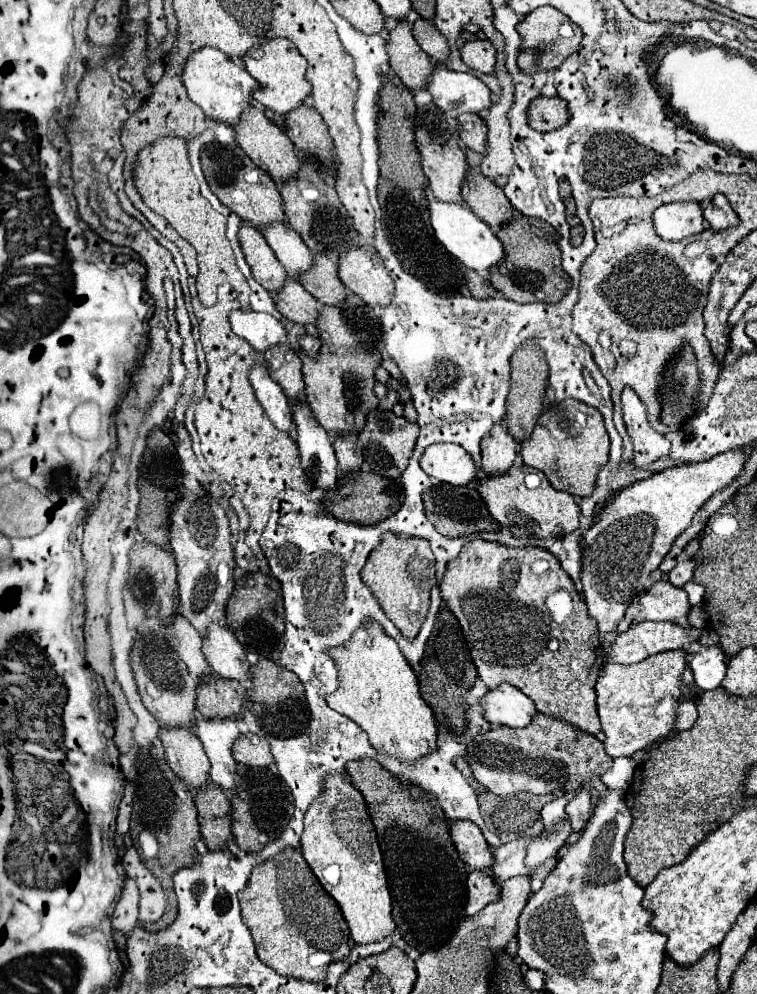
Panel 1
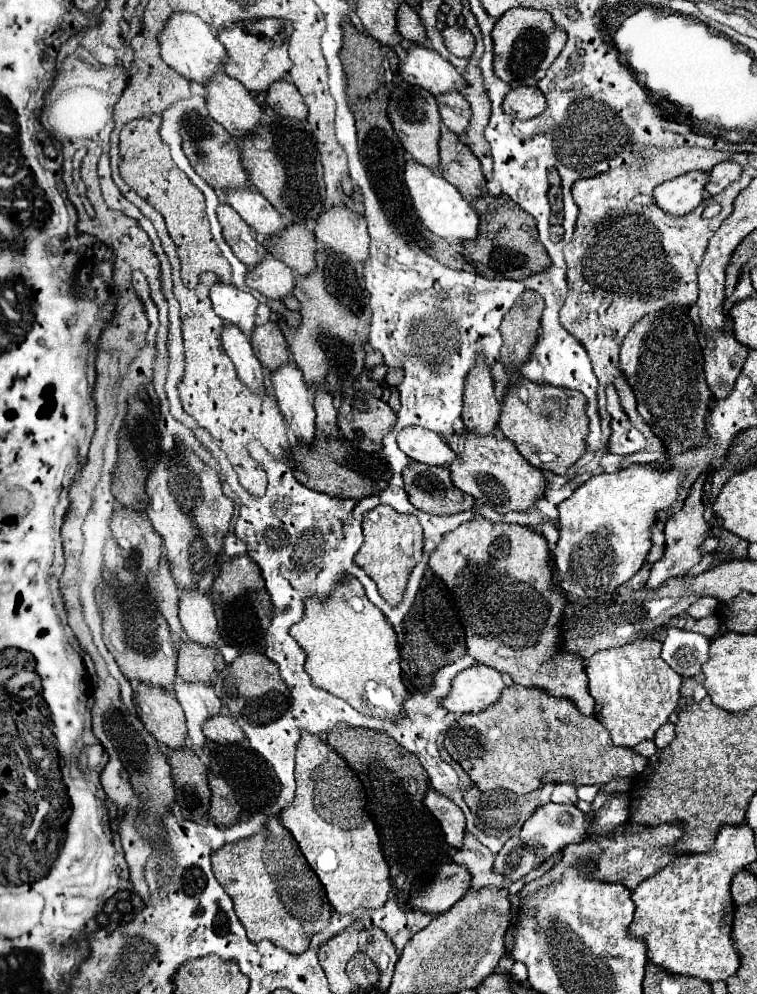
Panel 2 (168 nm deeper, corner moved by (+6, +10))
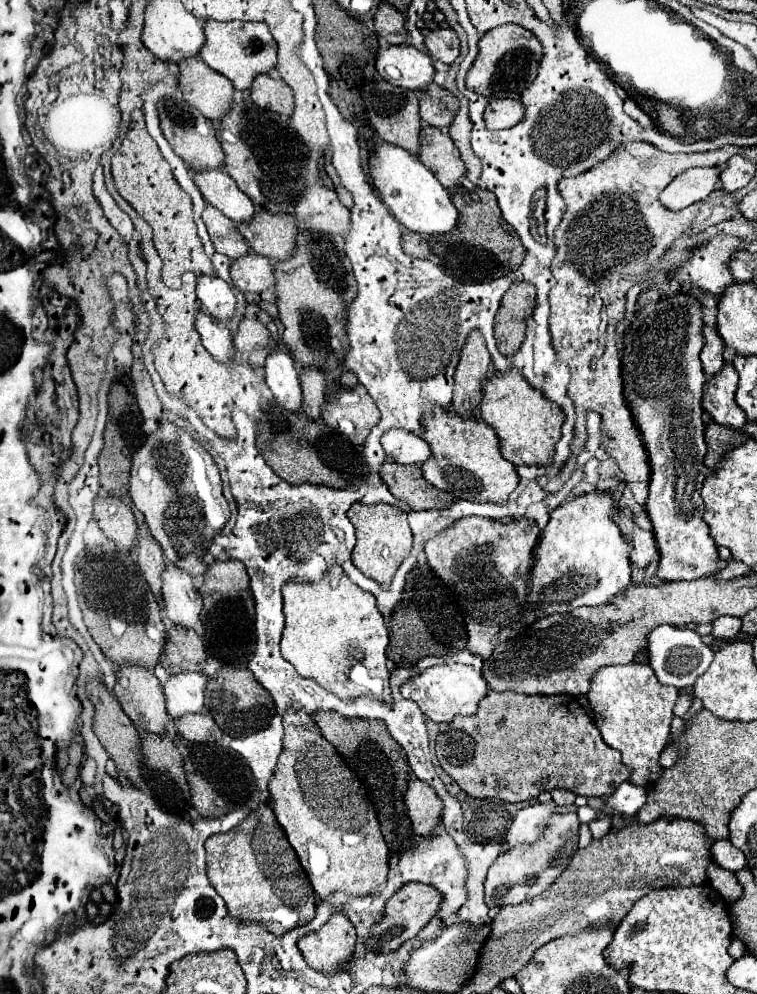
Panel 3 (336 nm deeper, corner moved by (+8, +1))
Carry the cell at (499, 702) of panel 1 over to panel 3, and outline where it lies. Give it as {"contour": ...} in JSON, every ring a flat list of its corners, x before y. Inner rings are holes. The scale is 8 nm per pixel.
{"contour":[[442,663,424,669,402,685,402,695,418,703,422,713,436,723,450,723,454,715,472,715,478,709,480,699,486,695,488,685,480,671,474,671,470,665]]}

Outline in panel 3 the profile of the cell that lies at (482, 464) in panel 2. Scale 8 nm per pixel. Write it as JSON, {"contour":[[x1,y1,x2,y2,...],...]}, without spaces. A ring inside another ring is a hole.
{"contour":[[436,407,424,415,422,439,430,445,432,457,420,465,422,475,436,489,442,489,454,497,468,501,492,501,506,503,508,495,518,485,518,475,512,463,500,455,500,441,494,431,482,419,464,419,454,411]]}

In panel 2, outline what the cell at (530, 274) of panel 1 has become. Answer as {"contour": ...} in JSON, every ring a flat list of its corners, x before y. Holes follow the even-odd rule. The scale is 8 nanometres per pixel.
{"contour":[[506,194,498,198,482,196,476,198,474,210,480,216,480,234,478,240,466,244,466,260,468,264,486,278,510,278,510,280,524,280,532,274,544,272,550,268,550,256,546,248,542,248,538,240,536,222,528,212,518,208]]}

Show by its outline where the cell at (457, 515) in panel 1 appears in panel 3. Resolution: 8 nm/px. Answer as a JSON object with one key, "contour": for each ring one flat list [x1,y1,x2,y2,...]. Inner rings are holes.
{"contour":[[386,461,380,467,380,479,388,485,396,499,404,499,414,511,450,507,452,495,440,491,422,479,418,465,400,465]]}

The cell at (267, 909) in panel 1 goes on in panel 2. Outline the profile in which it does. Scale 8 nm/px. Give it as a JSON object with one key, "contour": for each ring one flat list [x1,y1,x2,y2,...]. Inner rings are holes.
{"contour":[[270,816,266,828,238,844,226,844,212,856,216,880,234,900,236,916,248,932,248,938,258,944,270,940,274,946,292,954,306,952,310,936,330,924,332,906,324,886,306,862,298,842,276,816]]}

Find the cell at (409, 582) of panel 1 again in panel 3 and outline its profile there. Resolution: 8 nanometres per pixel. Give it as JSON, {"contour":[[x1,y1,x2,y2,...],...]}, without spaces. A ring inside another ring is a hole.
{"contour":[[354,503,348,509,348,519,356,527,356,545,352,549,352,563,370,579,380,581,380,585,388,587,398,565,408,557,412,549,412,531,406,521,406,513,396,509,394,505,364,505]]}

